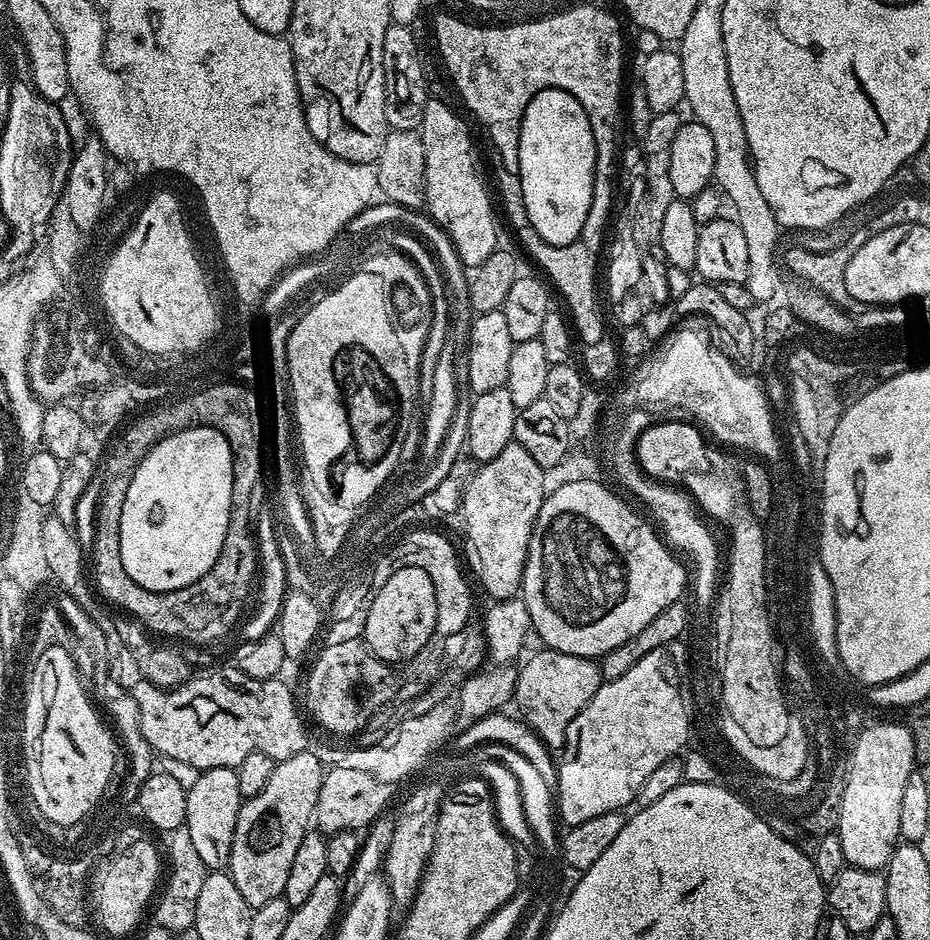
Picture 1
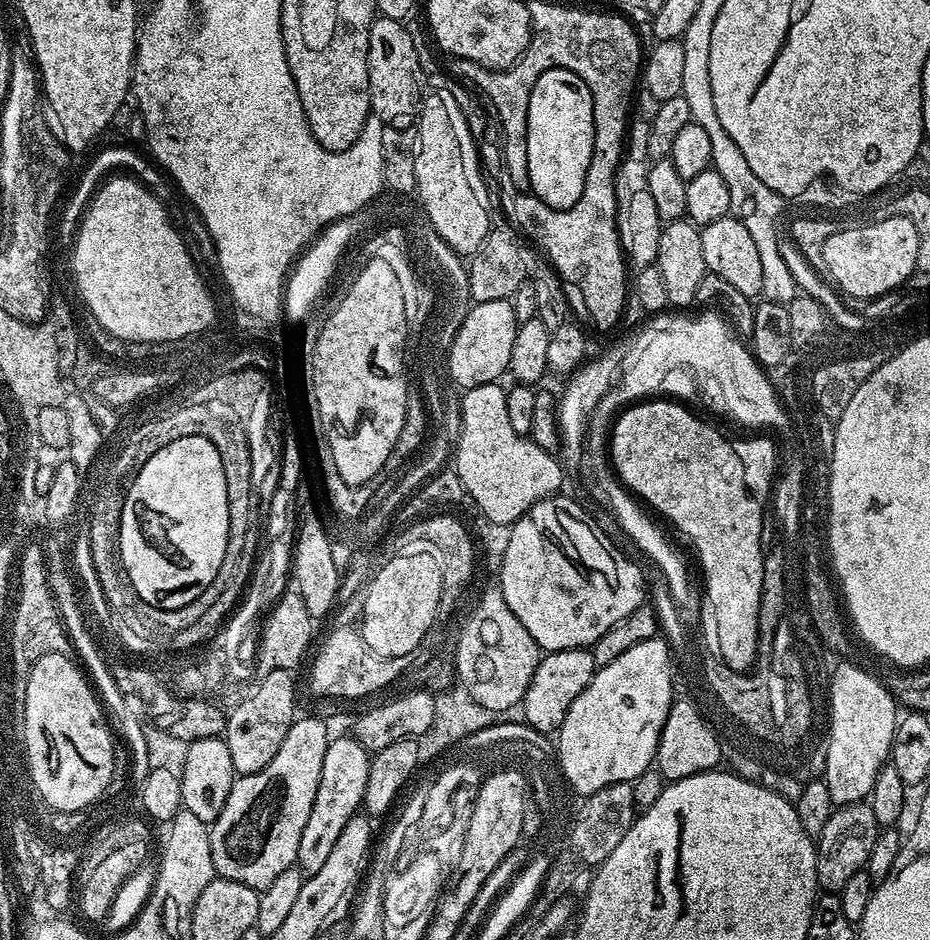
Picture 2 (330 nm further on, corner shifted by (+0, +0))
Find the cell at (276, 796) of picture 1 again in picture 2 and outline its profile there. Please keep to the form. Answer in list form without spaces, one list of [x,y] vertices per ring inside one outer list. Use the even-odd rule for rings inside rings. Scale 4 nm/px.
[[[315,714],[307,715],[304,717],[301,715],[299,718],[293,719],[291,726],[288,727],[288,733],[282,738],[281,745],[278,746],[278,752],[274,754],[274,758],[270,758],[270,762],[265,768],[249,776],[233,779],[232,789],[226,798],[226,804],[222,806],[222,810],[226,810],[226,812],[220,812],[208,830],[212,867],[217,877],[242,882],[242,886],[263,890],[266,886],[270,886],[270,882],[274,882],[274,878],[278,878],[278,874],[282,874],[282,870],[291,868],[296,864],[298,842],[302,842],[302,830],[306,830],[306,818],[310,818],[310,810],[314,804],[314,794],[318,788],[322,772],[322,758],[328,749],[330,739],[328,728],[324,725],[327,723]],[[264,788],[274,790],[274,794],[270,794],[270,802],[266,804],[264,798],[262,798],[262,810],[250,810],[250,812],[260,816],[258,832],[256,832],[256,828],[242,828],[240,826],[240,820],[258,820],[258,818],[222,818],[222,814],[232,814],[236,808],[246,810],[246,806],[250,806],[250,802],[254,802]],[[220,844],[232,844],[232,852],[236,852],[236,854],[230,856],[228,852],[222,852]]]

